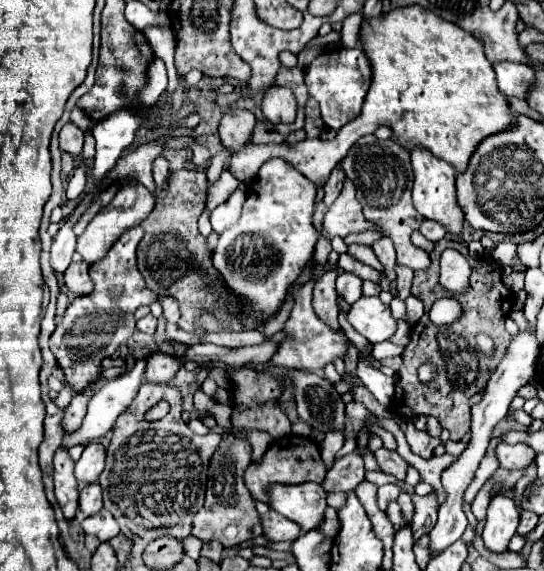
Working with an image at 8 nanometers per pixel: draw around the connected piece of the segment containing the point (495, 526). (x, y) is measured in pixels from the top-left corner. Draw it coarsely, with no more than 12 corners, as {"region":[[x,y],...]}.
{"region":[[491,499],[483,543],[493,553],[509,551],[519,525],[515,503]]}

